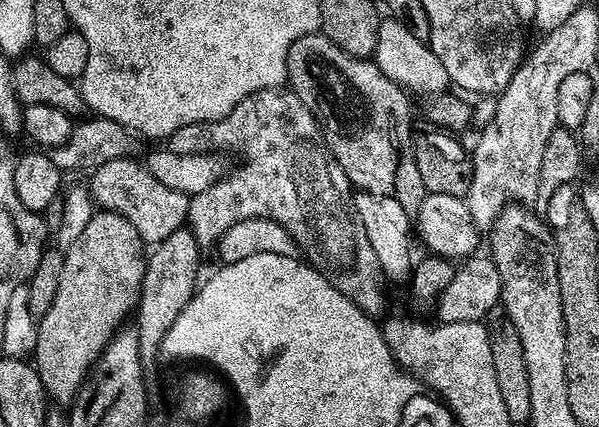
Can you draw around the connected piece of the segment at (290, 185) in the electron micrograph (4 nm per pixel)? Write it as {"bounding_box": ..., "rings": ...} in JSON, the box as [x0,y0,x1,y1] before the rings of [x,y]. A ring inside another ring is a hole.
{"bounding_box":[167,88,385,317],"rings":[[[272,88],[253,92],[223,118],[213,120],[210,124],[188,124],[175,130],[167,138],[167,148],[175,154],[212,153],[214,150],[222,153],[241,152],[245,159],[234,172],[232,169],[210,188],[190,199],[187,227],[199,245],[216,245],[217,239],[240,220],[274,220],[283,226],[283,230],[287,230],[287,234],[291,234],[297,243],[298,253],[318,272],[322,272],[348,300],[355,302],[355,306],[359,306],[359,310],[369,316],[380,317],[380,312],[385,308],[385,296],[381,293],[377,278],[377,259],[375,250],[371,250],[371,242],[367,242],[367,230],[363,230],[357,220],[357,213],[353,211],[350,182],[325,145],[325,136],[311,110],[307,110],[307,106],[293,91]]]}

